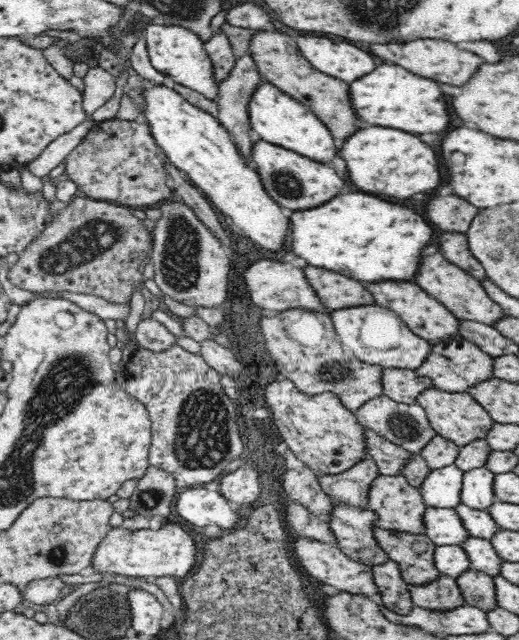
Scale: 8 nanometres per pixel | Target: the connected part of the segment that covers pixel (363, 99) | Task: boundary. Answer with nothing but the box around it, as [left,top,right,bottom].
[351,65,451,135]

